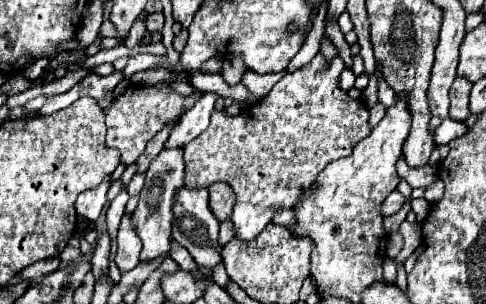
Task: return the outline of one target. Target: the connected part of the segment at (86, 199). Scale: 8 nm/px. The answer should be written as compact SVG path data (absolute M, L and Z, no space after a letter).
M110 175L106 179L102 179L100 185L92 187L88 191L82 191L76 199L76 211L80 215L84 215L88 221L96 221L104 203L108 201L108 197L106 197L108 187L110 187Z

